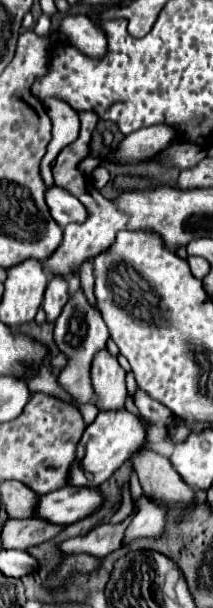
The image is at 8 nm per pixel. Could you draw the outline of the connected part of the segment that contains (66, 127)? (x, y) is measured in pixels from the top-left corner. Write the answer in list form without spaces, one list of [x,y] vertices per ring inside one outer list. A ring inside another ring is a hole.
[[[45,100],[45,108],[53,122],[53,138],[49,142],[45,158],[41,162],[41,176],[43,176],[45,186],[49,188],[53,184],[51,162],[55,160],[59,150],[65,148],[67,144],[71,144],[75,140],[75,136],[79,134],[79,114],[71,106],[67,106],[59,100]]]

